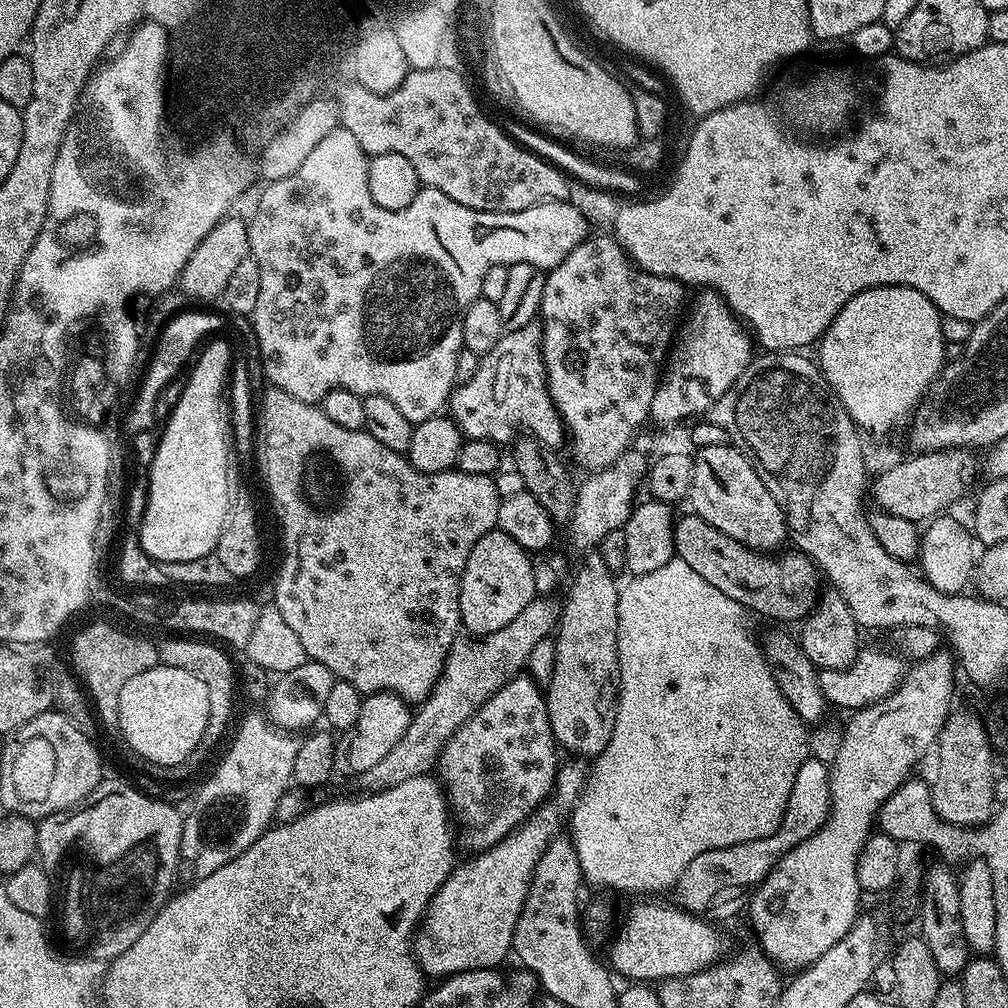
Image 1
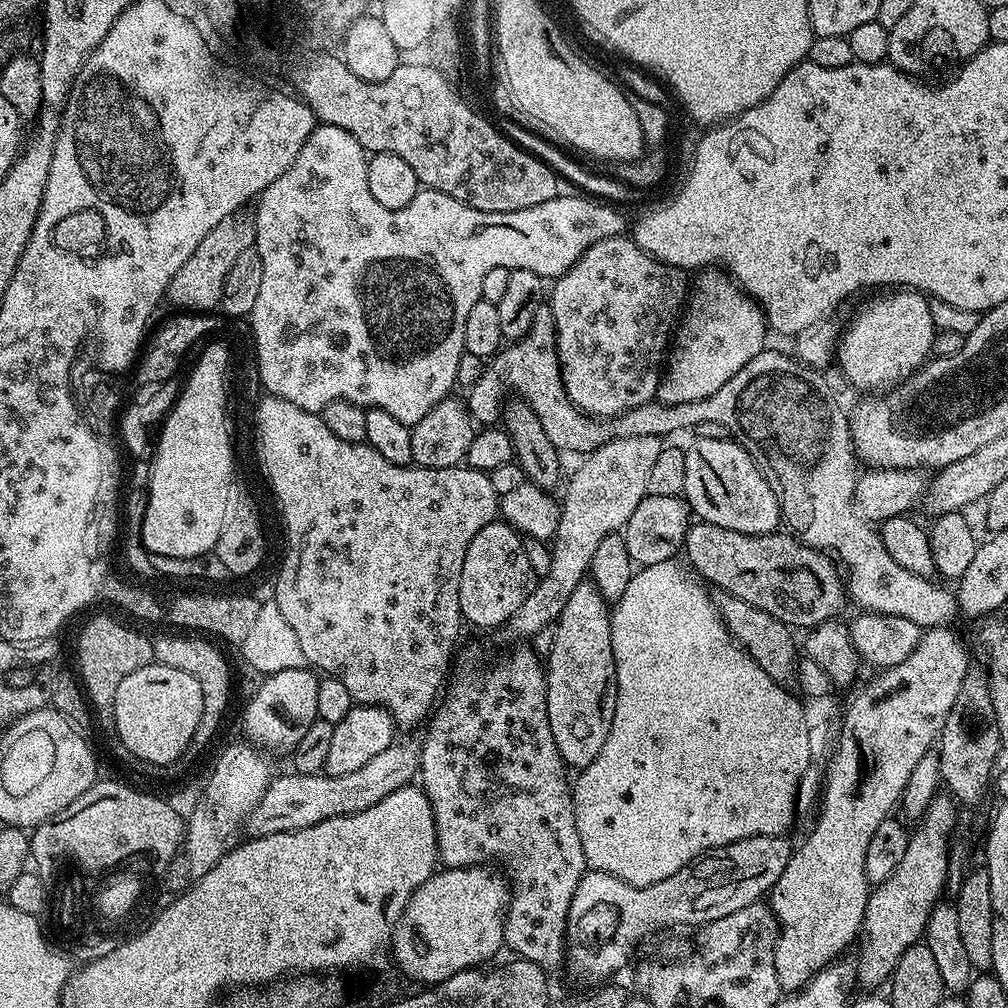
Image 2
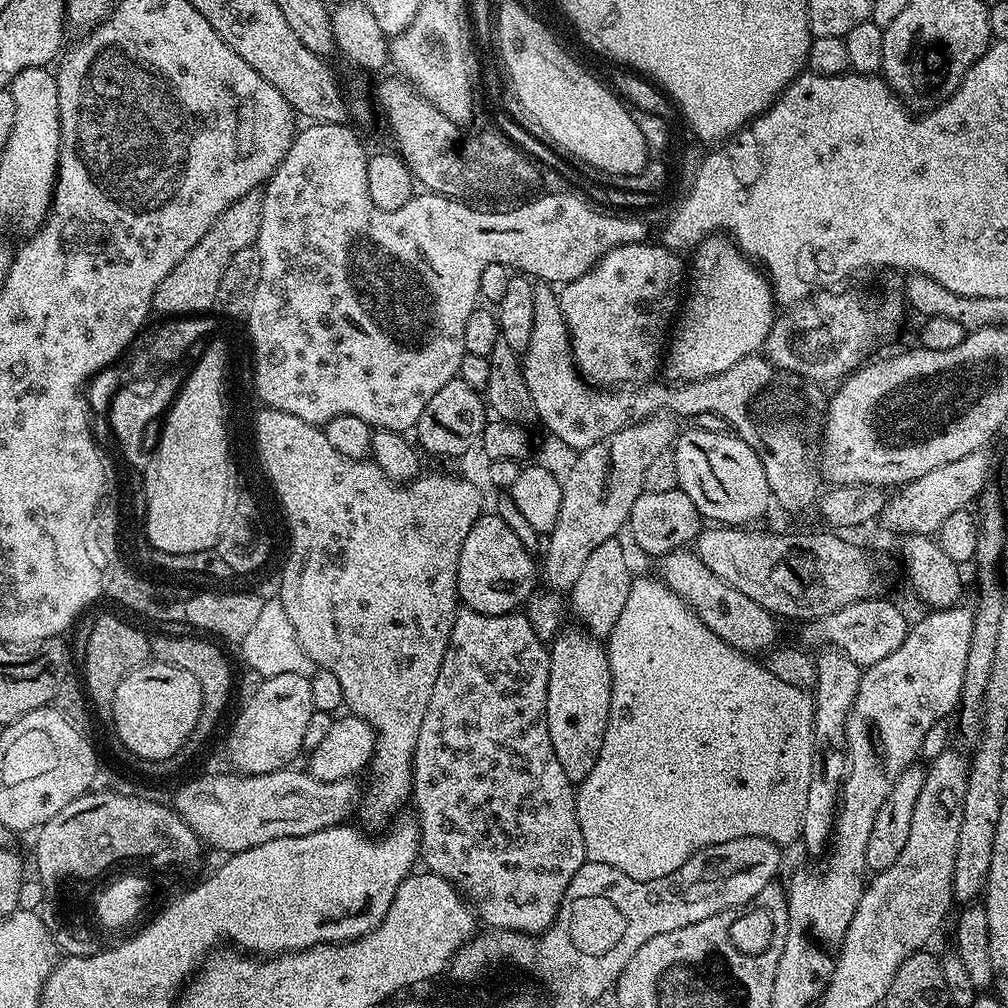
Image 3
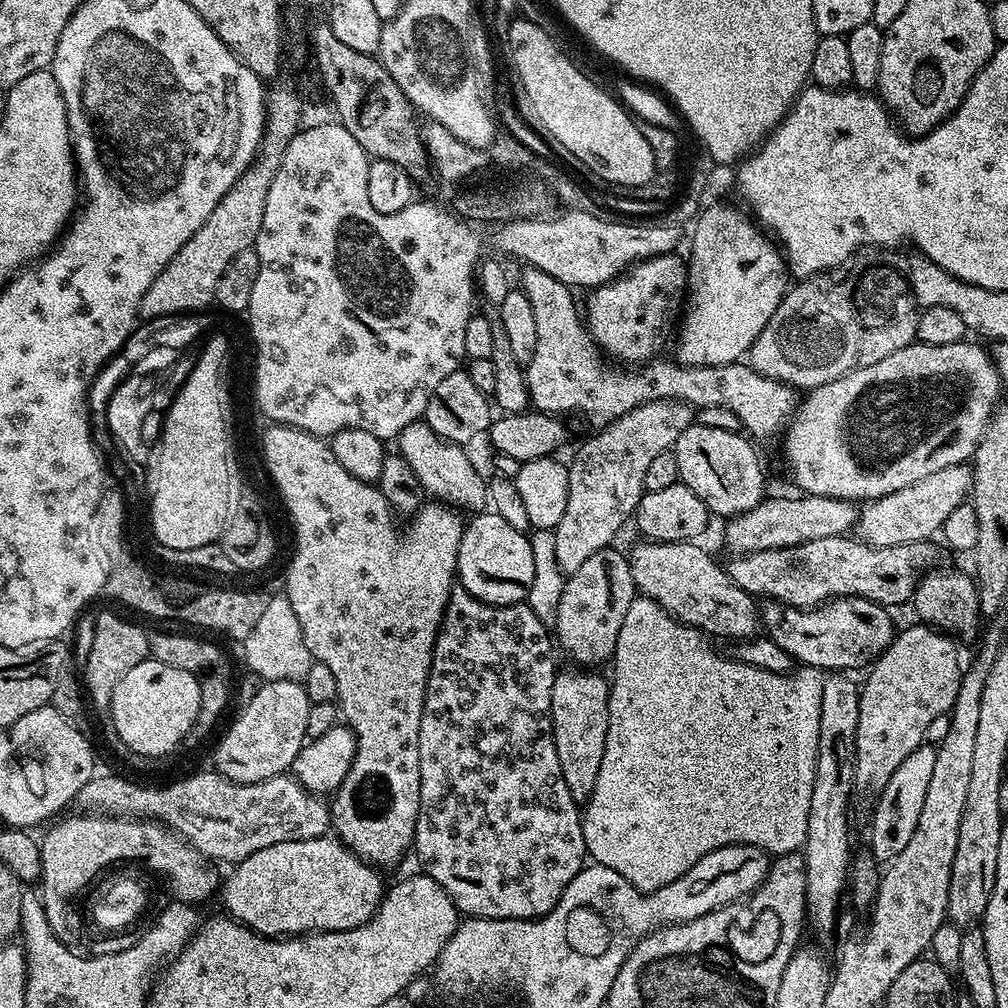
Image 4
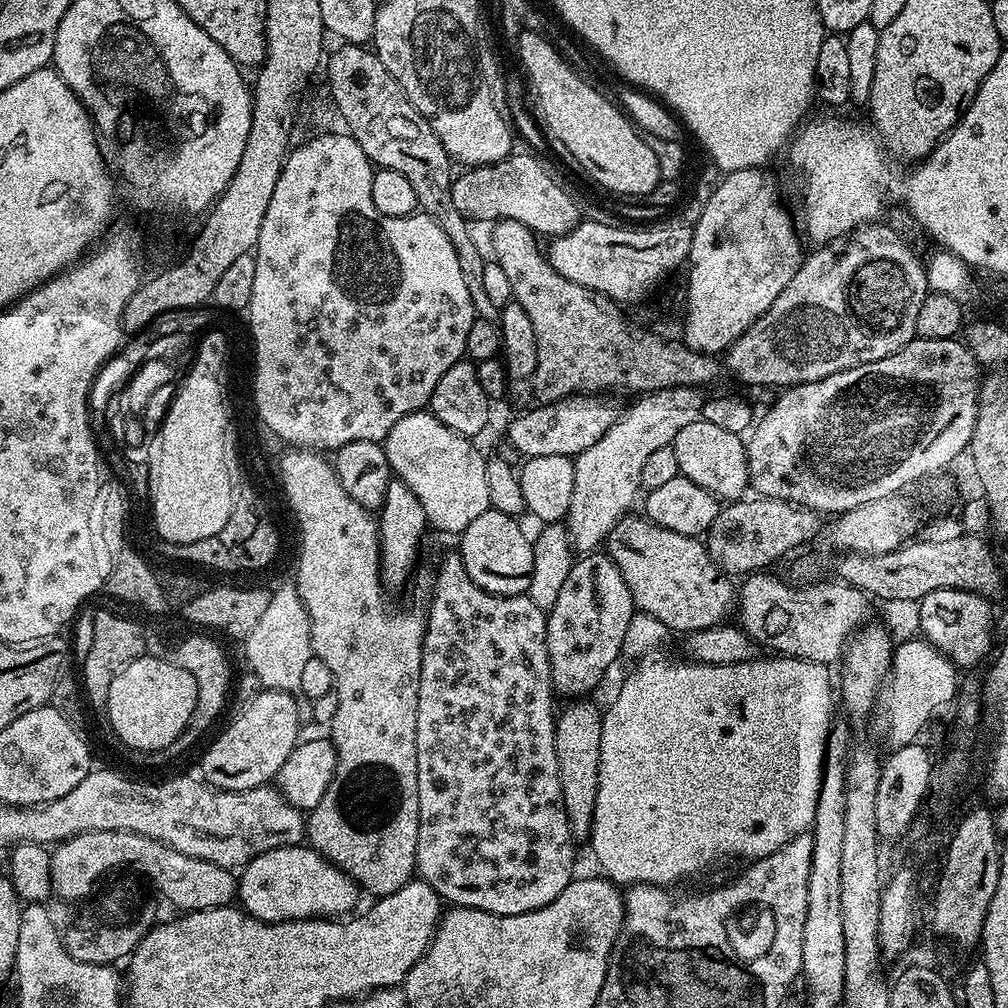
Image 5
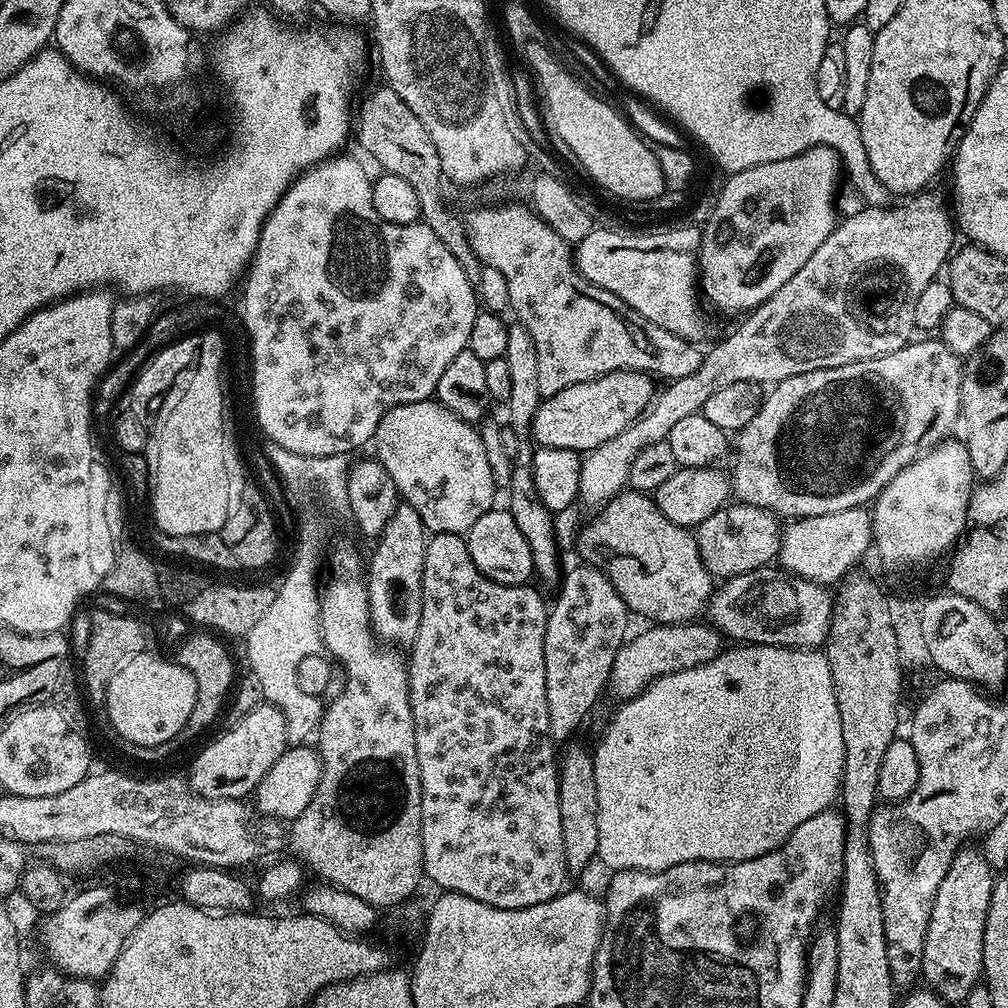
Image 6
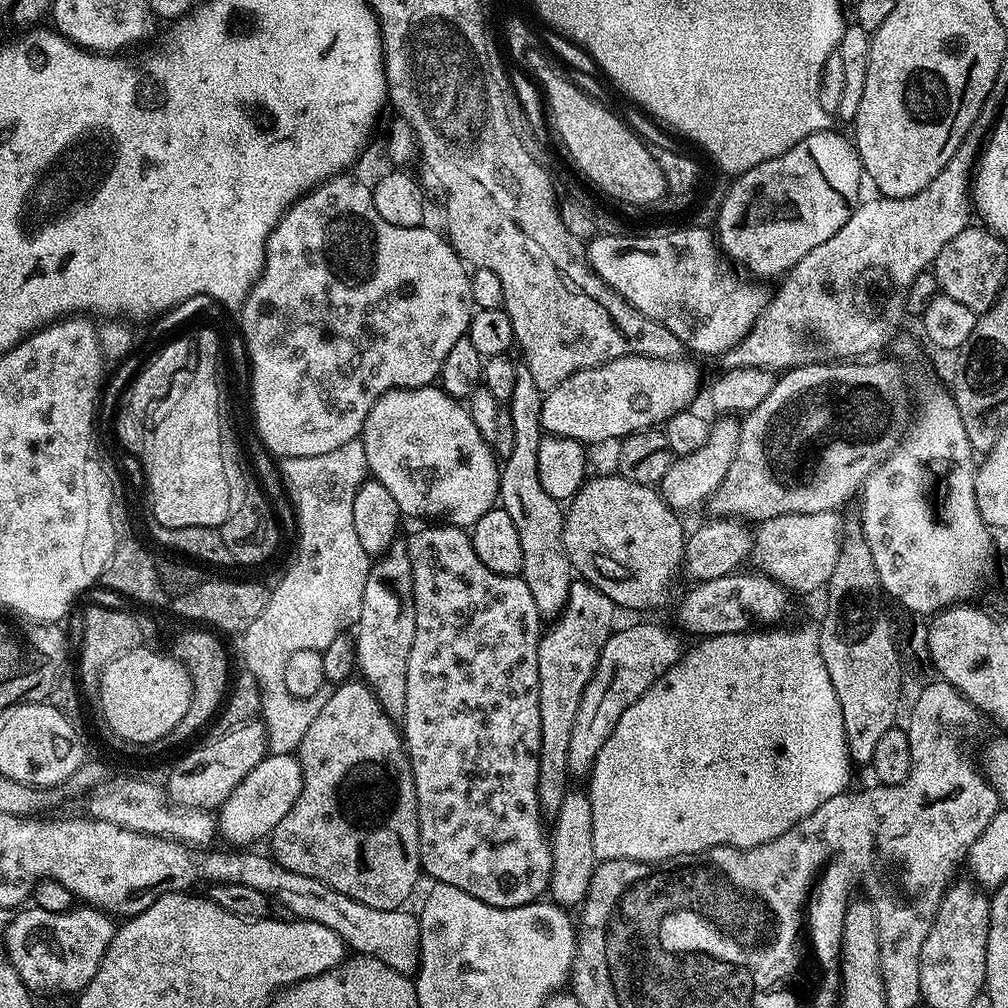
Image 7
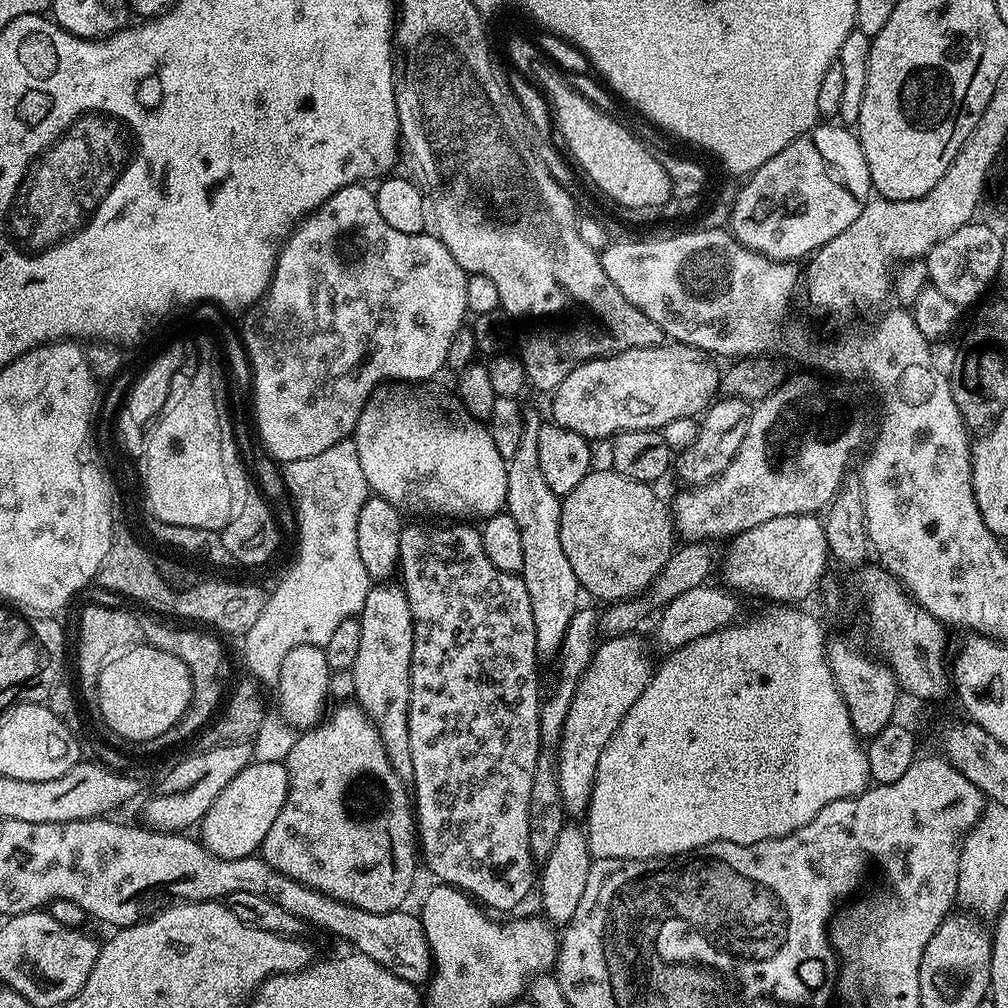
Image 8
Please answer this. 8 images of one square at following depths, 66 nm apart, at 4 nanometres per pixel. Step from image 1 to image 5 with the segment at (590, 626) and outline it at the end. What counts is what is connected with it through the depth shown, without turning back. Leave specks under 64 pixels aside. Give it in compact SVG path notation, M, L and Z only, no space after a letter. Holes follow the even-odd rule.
M576 698L564 709L559 709L556 716L556 733L554 734L554 750L558 758L558 782L562 786L562 806L566 810L566 818L570 822L570 830L577 841L589 839L594 822L594 806L598 802L598 766L602 750L602 712L591 704L591 699Z

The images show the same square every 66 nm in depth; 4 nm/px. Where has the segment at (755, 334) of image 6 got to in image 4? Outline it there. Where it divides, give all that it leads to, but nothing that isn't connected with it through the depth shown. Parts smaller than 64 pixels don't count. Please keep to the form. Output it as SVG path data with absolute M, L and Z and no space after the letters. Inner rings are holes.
M876 250L873 253L869 260L857 266L856 272L829 288L789 287L770 322L762 326L762 334L758 334L748 348L748 367L766 378L791 384L797 390L811 390L826 382L834 382L834 378L842 378L856 368L874 366L874 362L882 362L882 358L894 354L894 350L902 350L913 343L917 339L916 323L921 313L912 293L905 261L896 250ZM651 400L618 418L613 424L599 429L580 449L576 457L568 464L568 493L566 494L566 510L562 514L562 522L554 529L557 541L555 553L558 566L565 574L571 574L590 558L590 554L598 554L598 550L609 547L616 536L616 531L624 523L633 519L640 497L644 495L644 479L650 461L658 458L658 454L669 451L677 438L694 422L694 409L691 404L682 400Z

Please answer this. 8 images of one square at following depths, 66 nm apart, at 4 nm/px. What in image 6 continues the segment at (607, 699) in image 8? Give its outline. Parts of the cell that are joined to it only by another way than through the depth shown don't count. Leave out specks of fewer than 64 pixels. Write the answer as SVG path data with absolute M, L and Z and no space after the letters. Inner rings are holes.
M707 622L652 624L637 636L629 635L618 654L614 654L614 666L608 679L608 688L614 695L620 696L621 701L632 700L658 676L690 670L694 666L710 662L720 655L725 644L725 637Z

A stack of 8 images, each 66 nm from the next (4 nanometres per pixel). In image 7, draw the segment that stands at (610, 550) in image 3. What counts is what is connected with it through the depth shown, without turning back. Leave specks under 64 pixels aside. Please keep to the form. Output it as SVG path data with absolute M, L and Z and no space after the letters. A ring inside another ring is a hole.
M573 579L568 601L560 615L551 621L552 629L545 631L538 646L538 719L542 721L540 743L540 770L538 776L538 802L545 817L555 818L562 806L562 798L570 790L570 737L578 719L578 706L586 686L596 673L604 643L617 627L618 609L602 590L590 586L585 580Z

